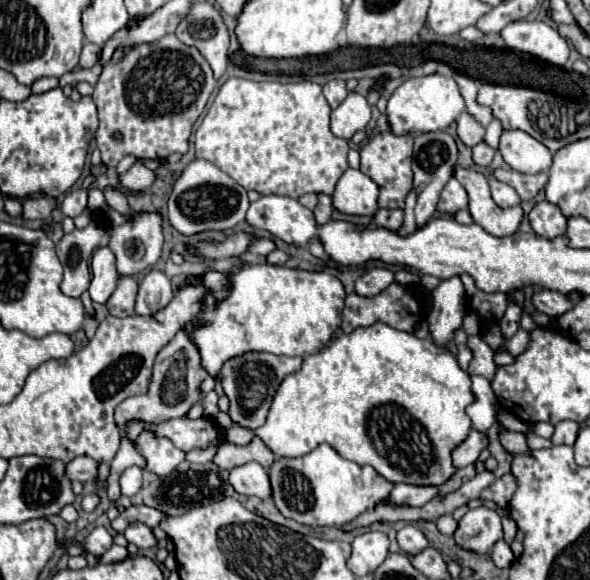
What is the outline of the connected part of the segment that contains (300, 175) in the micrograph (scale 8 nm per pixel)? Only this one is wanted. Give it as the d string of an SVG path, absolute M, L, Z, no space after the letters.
M230 77L220 87L204 121L196 129L196 157L214 163L246 191L258 191L262 195L288 195L292 199L298 199L304 193L332 195L340 175L348 169L350 147L346 139L336 137L330 130L330 113L330 105L318 83L256 83L240 77Z

